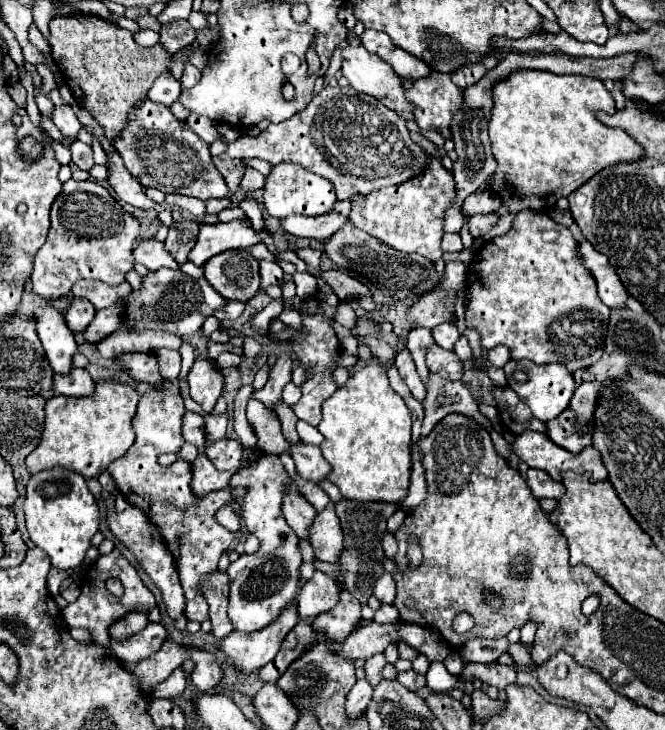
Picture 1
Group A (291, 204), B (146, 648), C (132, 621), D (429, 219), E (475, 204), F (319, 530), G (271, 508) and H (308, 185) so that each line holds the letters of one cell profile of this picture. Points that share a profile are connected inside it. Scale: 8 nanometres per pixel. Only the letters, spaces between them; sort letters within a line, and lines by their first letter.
A H
B
C
D
E
F
G

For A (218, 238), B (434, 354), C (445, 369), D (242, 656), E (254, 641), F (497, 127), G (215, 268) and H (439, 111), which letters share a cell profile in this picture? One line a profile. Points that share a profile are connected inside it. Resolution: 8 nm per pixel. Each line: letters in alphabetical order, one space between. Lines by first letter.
A
B C
D E
F
G
H

